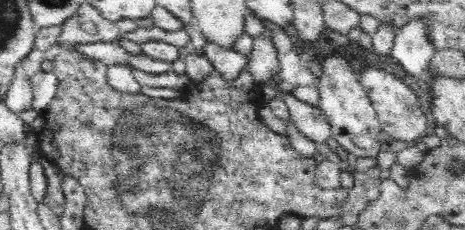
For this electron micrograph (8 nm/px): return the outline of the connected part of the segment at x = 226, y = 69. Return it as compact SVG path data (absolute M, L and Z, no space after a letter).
M207 42L201 50L195 49L191 44L184 48L188 52L198 53L209 59L209 62L217 69L217 72L220 72L221 76L224 76L224 79L229 82L235 80L243 72L243 68L248 66L248 57L237 52L235 47L227 48L213 42Z

